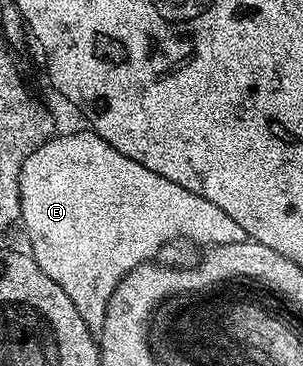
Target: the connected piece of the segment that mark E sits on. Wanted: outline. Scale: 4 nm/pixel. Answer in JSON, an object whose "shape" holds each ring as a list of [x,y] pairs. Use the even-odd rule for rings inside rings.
{"shape":[[[83,128],[83,130],[76,131],[75,134],[61,134],[42,142],[40,148],[36,148],[36,152],[32,152],[32,156],[28,156],[28,160],[24,160],[24,168],[20,172],[20,208],[22,209],[20,226],[26,229],[26,238],[30,241],[31,246],[29,249],[32,251],[36,264],[40,264],[40,268],[44,272],[48,272],[48,276],[52,276],[52,280],[56,280],[56,284],[60,284],[60,288],[64,288],[64,292],[68,292],[68,300],[72,300],[72,304],[76,304],[76,312],[80,312],[80,316],[84,316],[84,324],[88,324],[90,330],[100,332],[104,328],[108,304],[118,286],[118,281],[138,266],[149,263],[153,259],[150,257],[153,254],[155,257],[161,251],[164,243],[171,242],[174,238],[184,238],[191,244],[203,242],[206,248],[213,248],[247,241],[244,228],[240,228],[240,224],[236,224],[236,220],[232,220],[232,216],[226,215],[217,204],[212,204],[212,200],[204,200],[204,196],[196,196],[196,192],[188,192],[188,188],[180,188],[180,184],[172,184],[172,180],[164,180],[164,176],[152,172],[152,168],[144,168],[144,164],[136,164],[136,160],[128,160],[128,156],[116,152],[116,148],[112,148],[112,144],[108,144],[93,130]]]}

